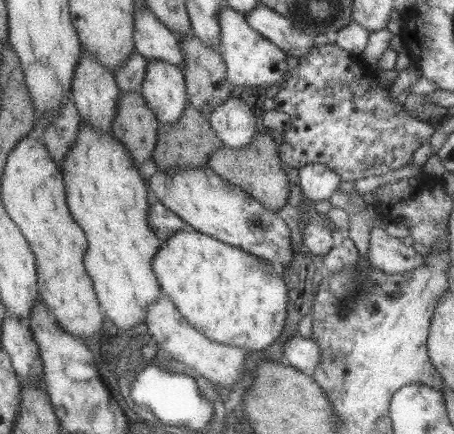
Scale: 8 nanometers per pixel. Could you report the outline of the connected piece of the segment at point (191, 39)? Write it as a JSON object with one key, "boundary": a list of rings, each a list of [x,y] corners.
{"boundary":[[[192,33],[184,37],[176,36],[180,52],[184,56],[184,67],[180,69],[184,78],[184,90],[190,106],[206,116],[214,107],[222,105],[231,95],[233,85],[226,81],[226,66],[217,50],[204,45]]]}

